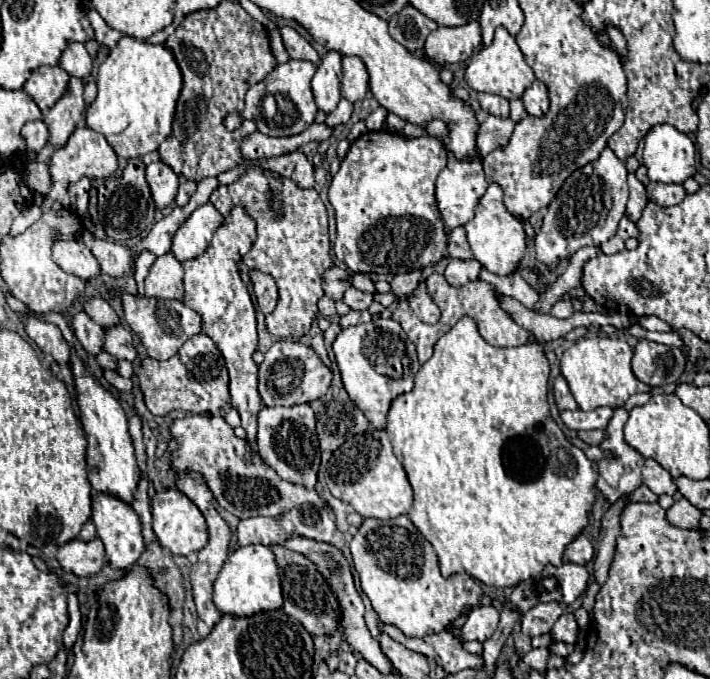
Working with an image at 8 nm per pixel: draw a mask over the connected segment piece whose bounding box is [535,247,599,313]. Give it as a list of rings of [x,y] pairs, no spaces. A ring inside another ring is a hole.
[[[581,247],[571,259],[567,269],[559,275],[559,279],[549,287],[549,291],[545,295],[539,297],[539,303],[535,305],[537,313],[549,313],[549,309],[561,299],[563,293],[575,289],[581,285],[581,271],[583,271],[583,263],[591,257],[599,255],[599,247]]]

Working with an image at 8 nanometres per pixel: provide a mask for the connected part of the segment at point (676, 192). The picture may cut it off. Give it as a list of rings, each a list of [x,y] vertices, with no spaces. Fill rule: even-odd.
[[[649,183],[647,185],[647,197],[649,197],[649,201],[659,203],[663,207],[665,205],[677,205],[685,199],[683,197],[683,185],[679,185],[679,183],[671,183],[671,185]]]

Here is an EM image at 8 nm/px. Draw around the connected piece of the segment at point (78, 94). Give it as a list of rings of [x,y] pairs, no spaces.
[[[71,77],[67,93],[49,109],[45,115],[45,123],[49,129],[49,145],[59,149],[67,143],[71,133],[75,131],[79,119],[83,117],[85,101],[83,101],[83,81]]]

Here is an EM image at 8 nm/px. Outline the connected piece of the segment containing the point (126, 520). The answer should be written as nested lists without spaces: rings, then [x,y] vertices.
[[[97,493],[91,519],[93,519],[95,527],[97,527],[97,537],[105,545],[109,565],[113,569],[123,569],[123,571],[131,569],[135,565],[135,561],[139,559],[139,555],[143,553],[143,549],[145,549],[143,535],[141,535],[141,521],[139,521],[139,515],[133,511],[133,507],[119,501],[119,499],[115,499],[115,497]]]

